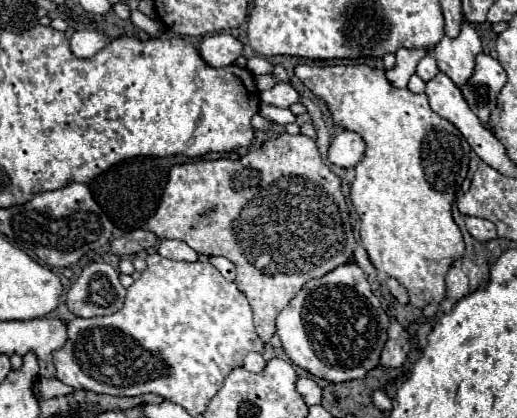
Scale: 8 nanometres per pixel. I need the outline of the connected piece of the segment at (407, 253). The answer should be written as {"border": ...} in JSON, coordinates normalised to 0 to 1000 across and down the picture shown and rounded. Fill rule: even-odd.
{"border":[[[580,148],[573,153],[569,163],[569,177],[573,187],[607,220],[607,230],[615,230],[634,258],[638,258],[638,273],[642,273],[642,287],[654,306],[662,311],[681,311],[689,321],[700,325],[700,335],[708,340],[708,368],[704,378],[696,383],[696,397],[689,397],[689,426],[677,445],[677,478],[696,517],[696,565],[700,565],[700,584],[720,622],[720,632],[727,636],[727,646],[735,646],[739,656],[754,660],[754,665],[766,665],[770,675],[778,675],[793,703],[793,727],[805,732],[805,737],[820,737],[824,727],[839,722],[839,727],[851,727],[851,718],[863,708],[863,679],[859,679],[859,660],[863,651],[870,646],[874,627],[878,622],[890,622],[894,608],[897,608],[897,574],[894,574],[894,560],[882,541],[882,531],[874,526],[874,483],[882,474],[882,455],[890,450],[890,435],[901,426],[901,411],[905,411],[905,388],[909,388],[909,344],[901,340],[901,330],[890,321],[890,311],[867,292],[863,282],[847,278],[843,268],[836,268],[832,249],[828,249],[828,234],[824,225],[801,225],[793,220],[789,211],[762,211],[750,187],[747,187],[747,167],[743,163],[716,163],[708,153],[692,153],[692,158],[654,158],[654,153],[627,153],[627,158],[596,158],[592,148]]]}

